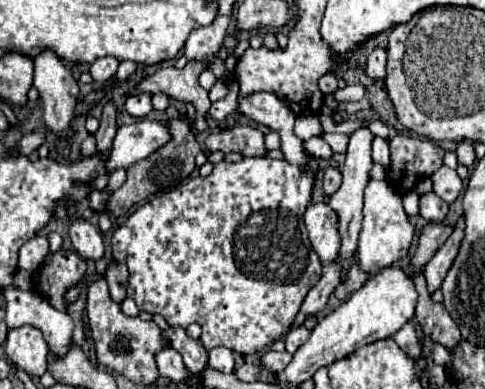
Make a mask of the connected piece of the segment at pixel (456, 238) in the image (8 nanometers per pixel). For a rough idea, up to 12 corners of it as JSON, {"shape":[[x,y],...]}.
{"shape":[[459,216],[447,242],[425,266],[431,294],[451,268],[463,236],[465,220]]}

